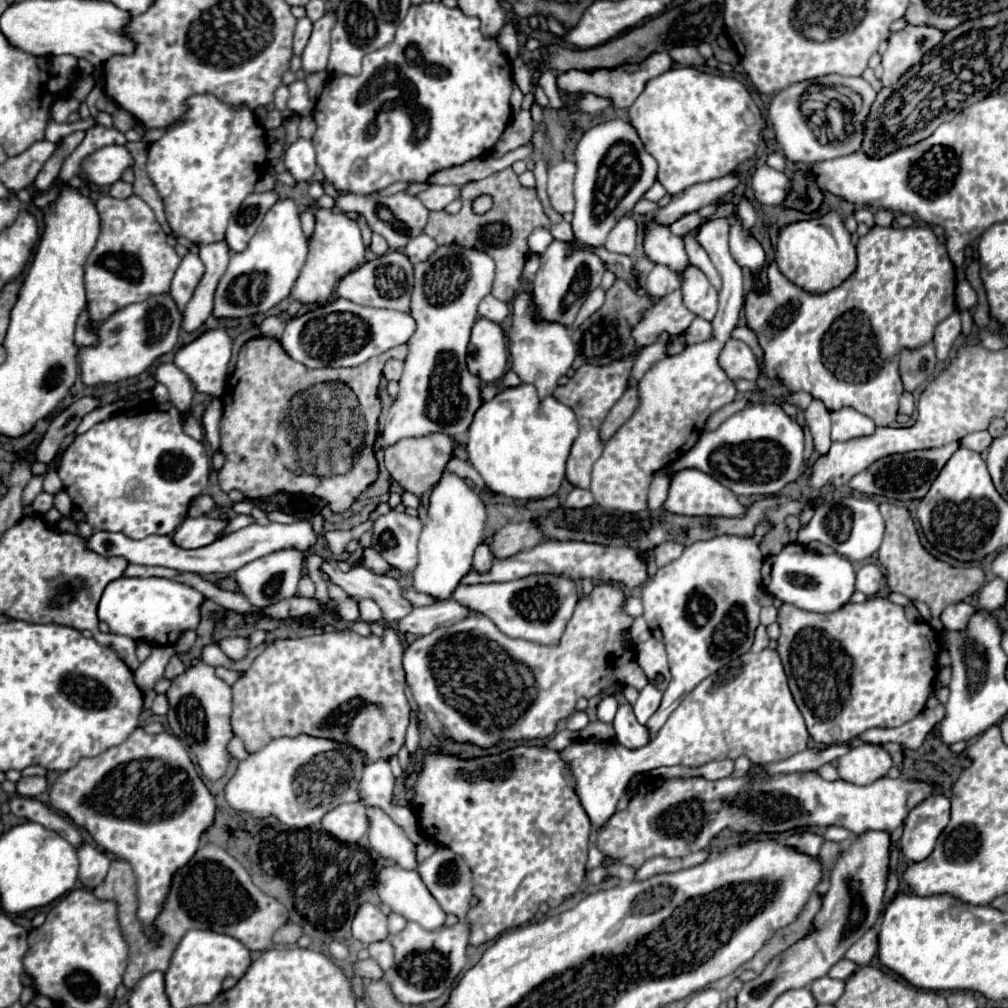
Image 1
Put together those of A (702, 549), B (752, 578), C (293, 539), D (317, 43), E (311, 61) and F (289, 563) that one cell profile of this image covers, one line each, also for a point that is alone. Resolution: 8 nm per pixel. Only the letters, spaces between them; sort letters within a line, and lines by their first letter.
A B
C
D E
F

